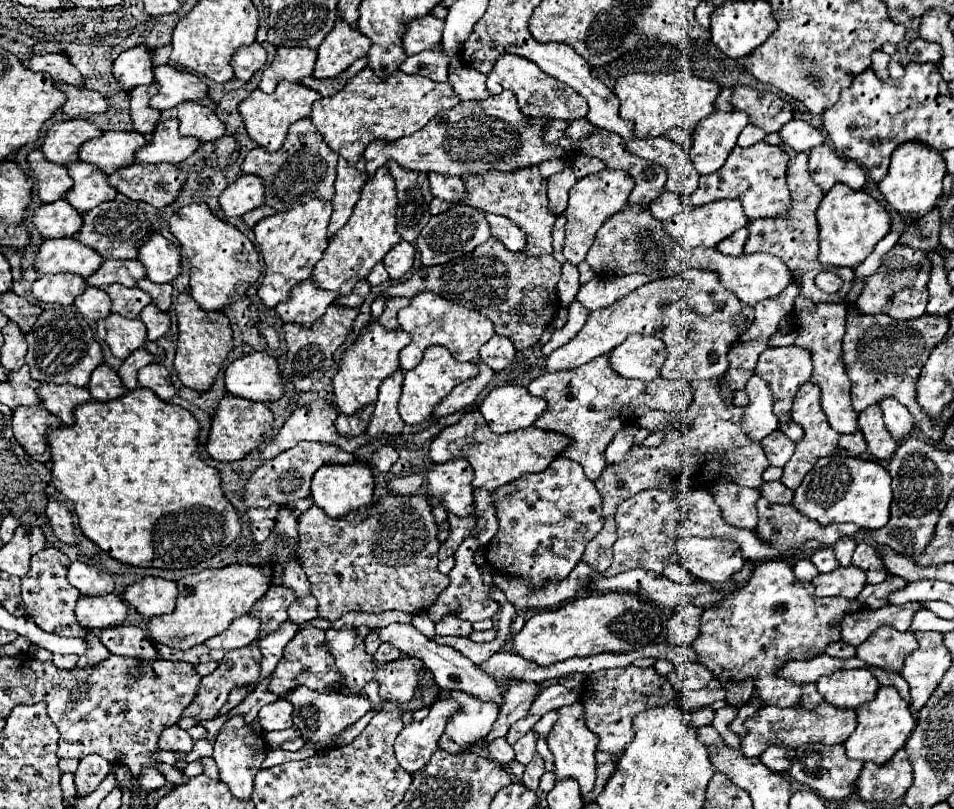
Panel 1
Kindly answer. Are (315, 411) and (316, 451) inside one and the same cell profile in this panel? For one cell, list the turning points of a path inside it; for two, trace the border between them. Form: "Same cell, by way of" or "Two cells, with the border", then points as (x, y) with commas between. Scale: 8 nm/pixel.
Two cells, with the border (263, 463), (297, 446), (301, 441), (336, 444), (342, 450), (354, 453)

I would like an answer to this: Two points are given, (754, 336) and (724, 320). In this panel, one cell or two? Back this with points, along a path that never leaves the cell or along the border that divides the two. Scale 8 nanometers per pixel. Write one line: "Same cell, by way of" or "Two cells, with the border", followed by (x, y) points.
Two cells, with the border (734, 394), (733, 387), (727, 381), (729, 373), (728, 356), (730, 348), (733, 348), (734, 342), (739, 340), (740, 336), (744, 334), (746, 326)

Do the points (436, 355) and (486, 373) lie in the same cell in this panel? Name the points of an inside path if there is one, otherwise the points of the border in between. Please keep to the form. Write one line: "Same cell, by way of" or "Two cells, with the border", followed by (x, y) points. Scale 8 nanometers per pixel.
Two cells, with the border (433, 418), (436, 408), (441, 405), (446, 396), (449, 396), (450, 392), (458, 384), (461, 384), (464, 380), (472, 379), (478, 374), (476, 363)

